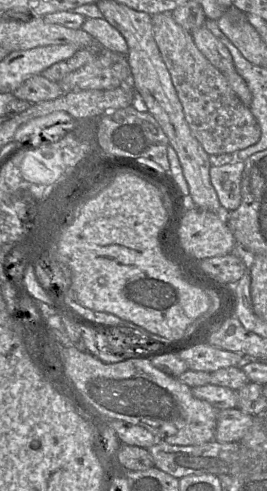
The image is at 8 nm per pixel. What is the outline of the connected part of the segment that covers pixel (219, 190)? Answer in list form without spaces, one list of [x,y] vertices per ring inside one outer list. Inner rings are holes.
[[[245,161],[210,168],[211,183],[220,204],[228,212],[237,209],[241,204],[241,178],[244,168]]]

